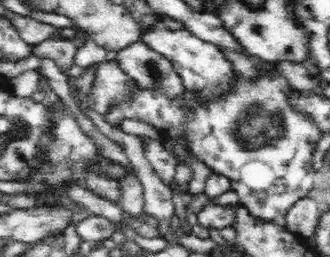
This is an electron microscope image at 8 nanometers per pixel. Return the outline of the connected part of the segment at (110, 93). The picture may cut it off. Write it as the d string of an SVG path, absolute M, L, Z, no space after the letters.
M115 61L98 64L94 82L88 92L92 109L103 115L109 104L122 101L129 92L129 76Z

